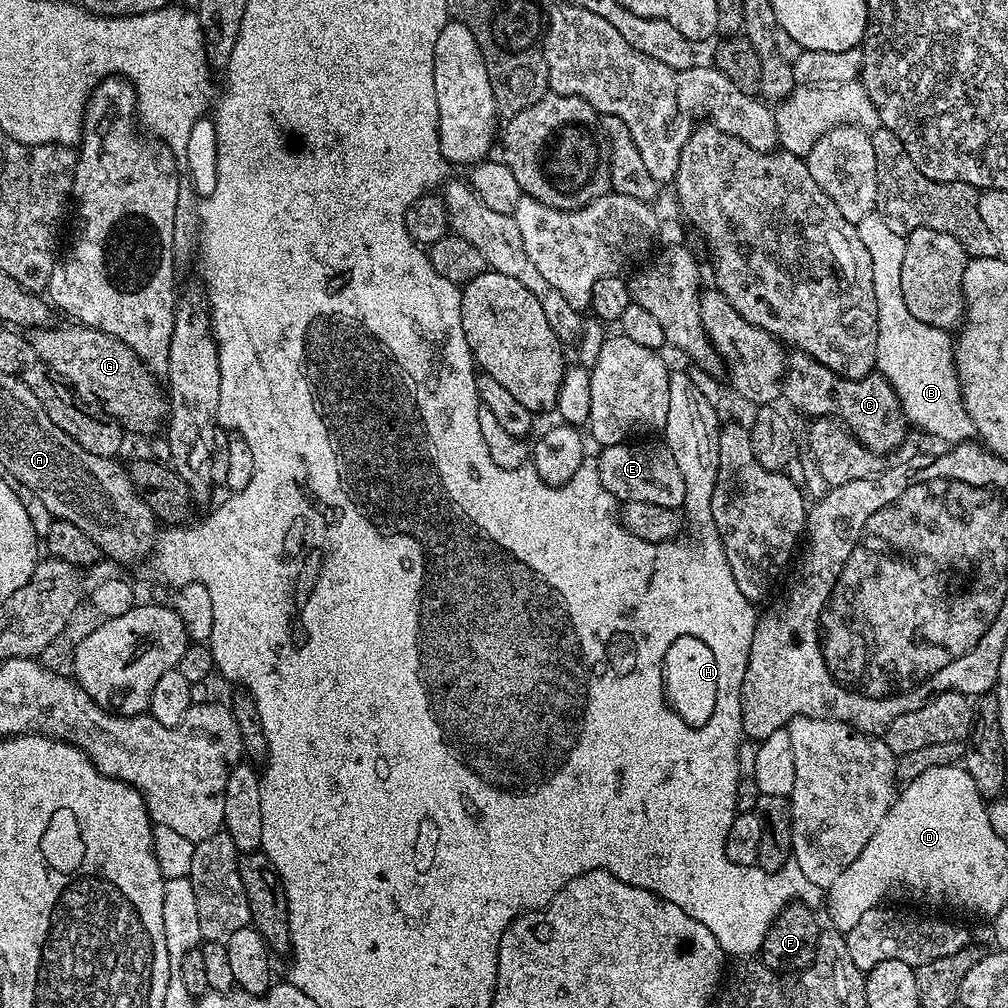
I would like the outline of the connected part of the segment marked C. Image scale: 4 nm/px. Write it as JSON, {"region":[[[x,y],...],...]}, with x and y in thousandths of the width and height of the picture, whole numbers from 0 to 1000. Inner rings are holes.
{"region":[[[787,348],[781,354],[776,393],[779,398],[782,396],[784,404],[799,409],[802,415],[824,415],[836,421],[857,444],[870,450],[887,447],[903,428],[891,391],[877,373],[866,371],[844,377],[827,371],[827,367],[815,363],[815,359],[798,349]]]}

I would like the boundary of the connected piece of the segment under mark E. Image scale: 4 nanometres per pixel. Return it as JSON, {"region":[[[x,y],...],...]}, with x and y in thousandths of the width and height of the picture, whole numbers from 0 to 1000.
{"region":[[[633,438],[601,441],[594,445],[595,453],[590,453],[589,459],[593,474],[597,474],[597,482],[601,482],[601,486],[615,498],[649,498],[649,502],[678,505],[681,478],[677,478],[677,466],[673,466],[673,458],[669,458],[669,450],[665,450],[663,441],[658,438],[629,439]]]}

